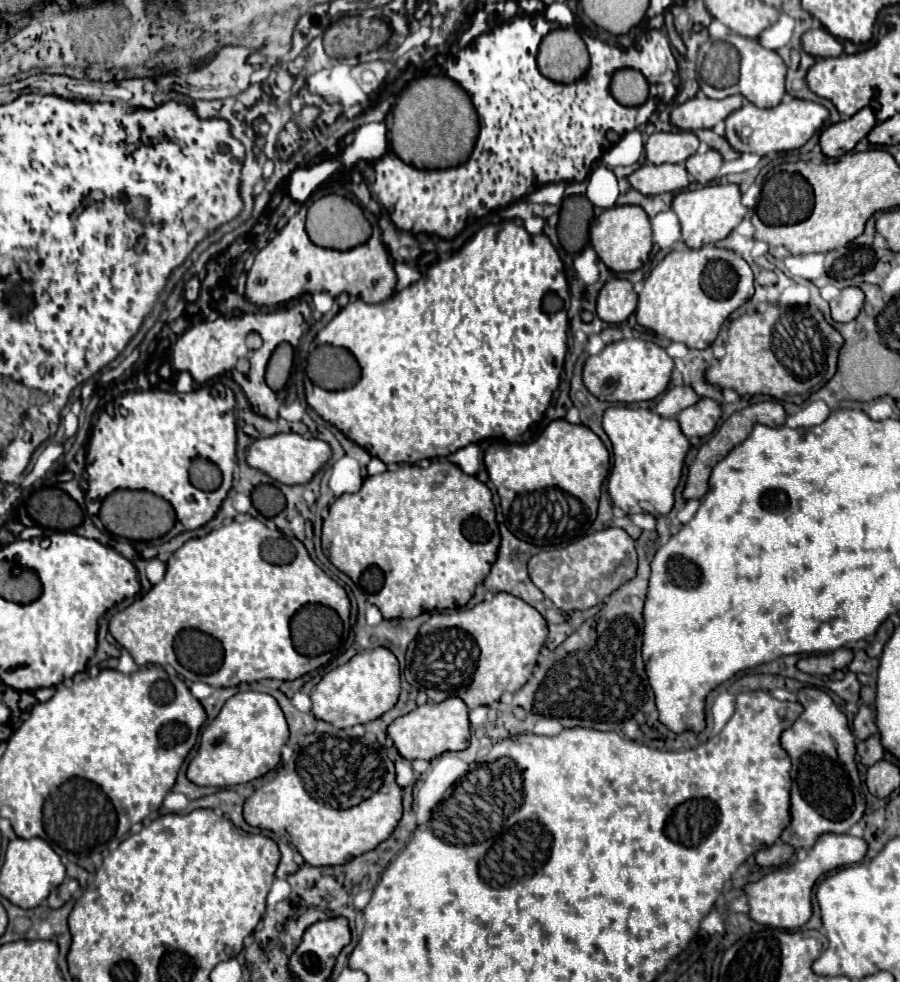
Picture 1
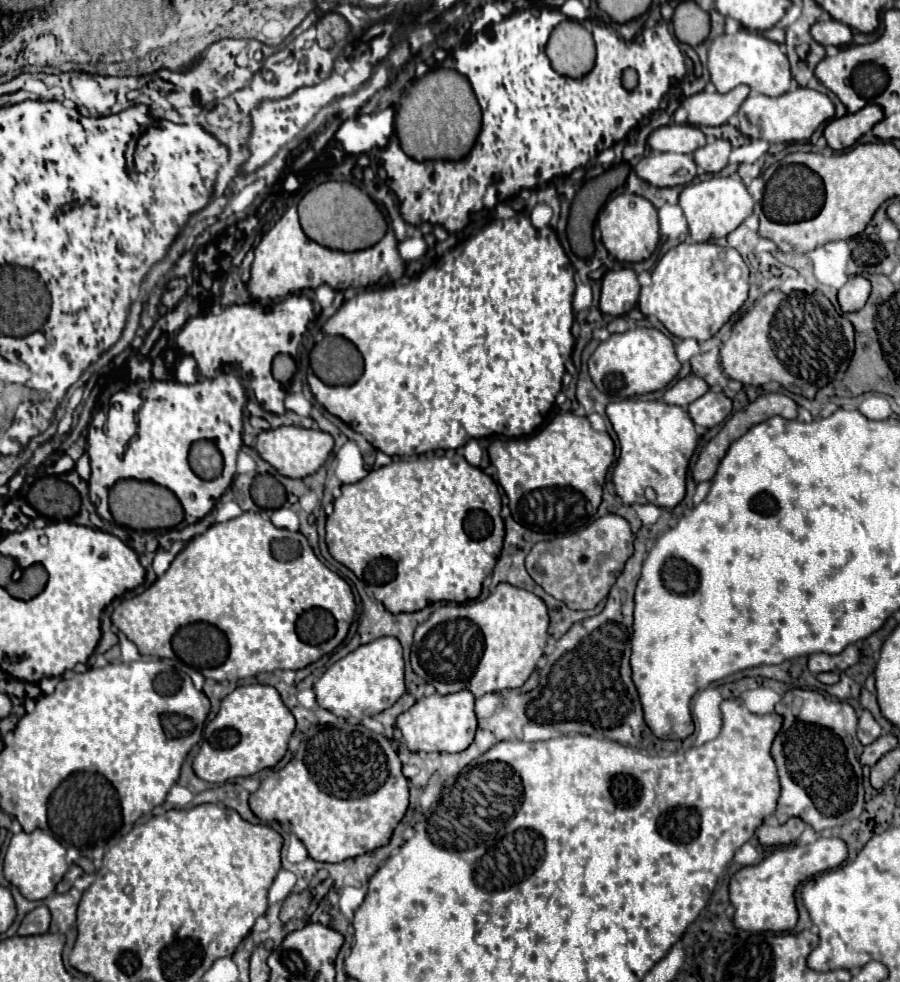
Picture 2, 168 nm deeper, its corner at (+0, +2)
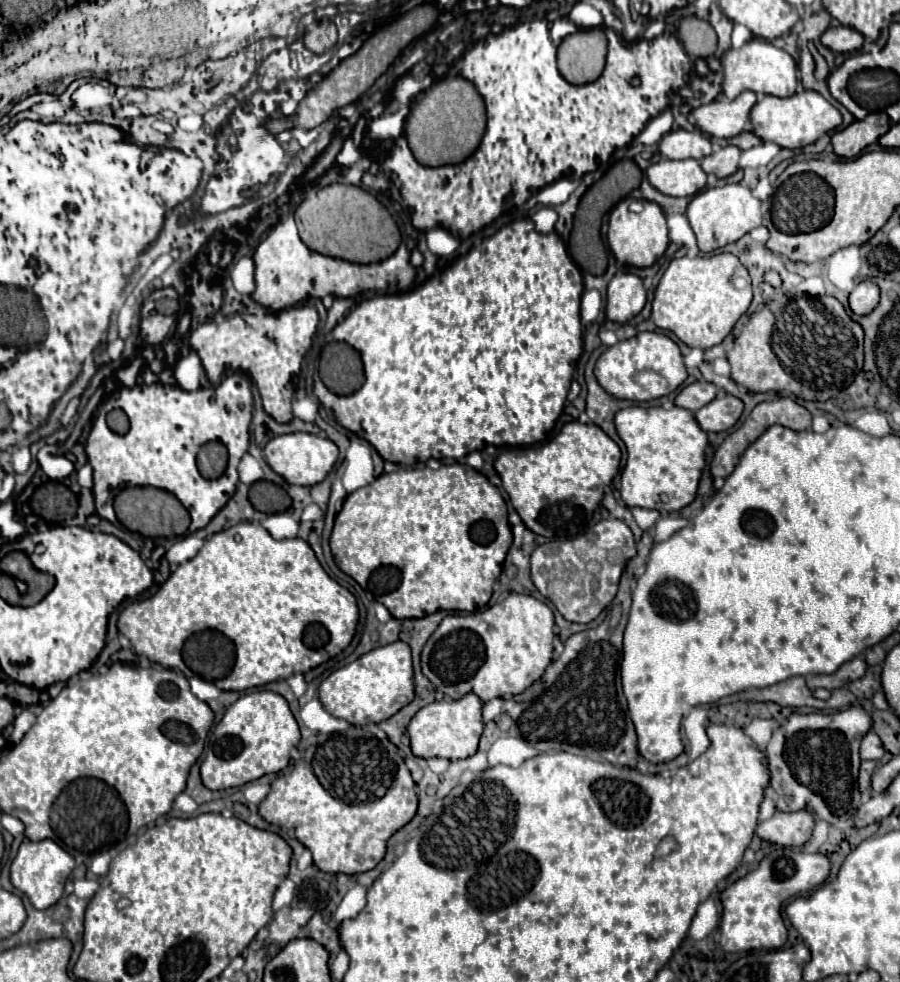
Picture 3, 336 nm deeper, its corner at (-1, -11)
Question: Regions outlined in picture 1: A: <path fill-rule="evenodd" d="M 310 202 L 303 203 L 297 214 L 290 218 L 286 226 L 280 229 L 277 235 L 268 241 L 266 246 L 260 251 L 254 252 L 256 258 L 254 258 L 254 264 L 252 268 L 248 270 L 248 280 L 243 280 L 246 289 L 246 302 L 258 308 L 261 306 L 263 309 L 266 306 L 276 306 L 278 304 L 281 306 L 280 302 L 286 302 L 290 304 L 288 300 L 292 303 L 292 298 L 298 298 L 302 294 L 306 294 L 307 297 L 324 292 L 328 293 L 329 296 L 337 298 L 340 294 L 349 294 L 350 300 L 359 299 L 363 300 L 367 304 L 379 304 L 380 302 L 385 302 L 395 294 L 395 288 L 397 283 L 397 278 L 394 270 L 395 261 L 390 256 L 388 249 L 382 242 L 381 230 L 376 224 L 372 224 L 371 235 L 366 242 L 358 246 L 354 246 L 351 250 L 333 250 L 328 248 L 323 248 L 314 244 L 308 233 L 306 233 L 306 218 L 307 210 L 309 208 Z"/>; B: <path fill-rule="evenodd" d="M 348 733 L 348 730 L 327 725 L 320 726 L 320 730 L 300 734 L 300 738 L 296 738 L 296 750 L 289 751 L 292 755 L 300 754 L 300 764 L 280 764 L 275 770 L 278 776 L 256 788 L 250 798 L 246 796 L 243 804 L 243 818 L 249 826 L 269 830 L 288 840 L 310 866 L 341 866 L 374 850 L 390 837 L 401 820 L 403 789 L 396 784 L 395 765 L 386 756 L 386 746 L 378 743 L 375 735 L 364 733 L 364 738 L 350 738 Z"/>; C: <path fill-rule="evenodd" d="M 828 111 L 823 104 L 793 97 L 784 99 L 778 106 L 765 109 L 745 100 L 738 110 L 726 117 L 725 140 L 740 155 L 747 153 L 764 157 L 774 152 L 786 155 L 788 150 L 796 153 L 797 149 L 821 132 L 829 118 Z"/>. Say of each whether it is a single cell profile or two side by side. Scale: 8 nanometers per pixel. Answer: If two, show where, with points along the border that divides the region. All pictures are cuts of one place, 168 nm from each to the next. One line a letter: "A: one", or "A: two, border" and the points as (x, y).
A: one
B: one
C: one

